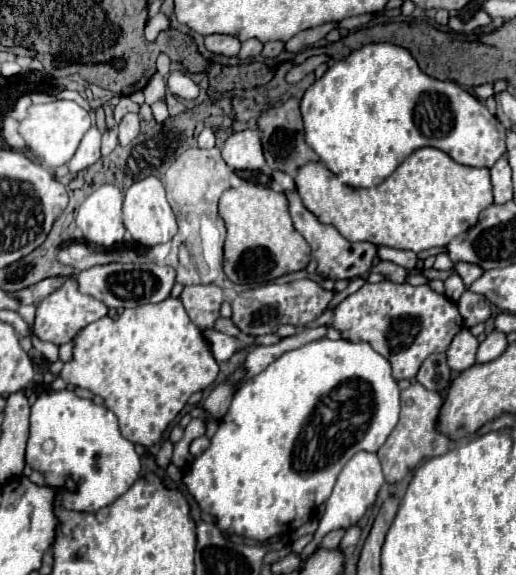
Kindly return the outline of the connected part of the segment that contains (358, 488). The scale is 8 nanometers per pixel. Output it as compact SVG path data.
M358 451L342 469L342 473L338 475L338 481L334 485L334 491L330 495L330 499L326 501L326 509L324 509L324 515L320 519L320 525L314 533L314 539L312 543L308 543L304 547L304 553L302 553L302 559L306 559L320 543L320 539L330 533L332 529L348 529L350 525L356 525L362 515L366 513L366 509L376 501L376 495L380 491L380 487L384 485L384 475L382 475L382 467L380 467L380 461L378 461L378 455L376 453L368 453L368 451Z

